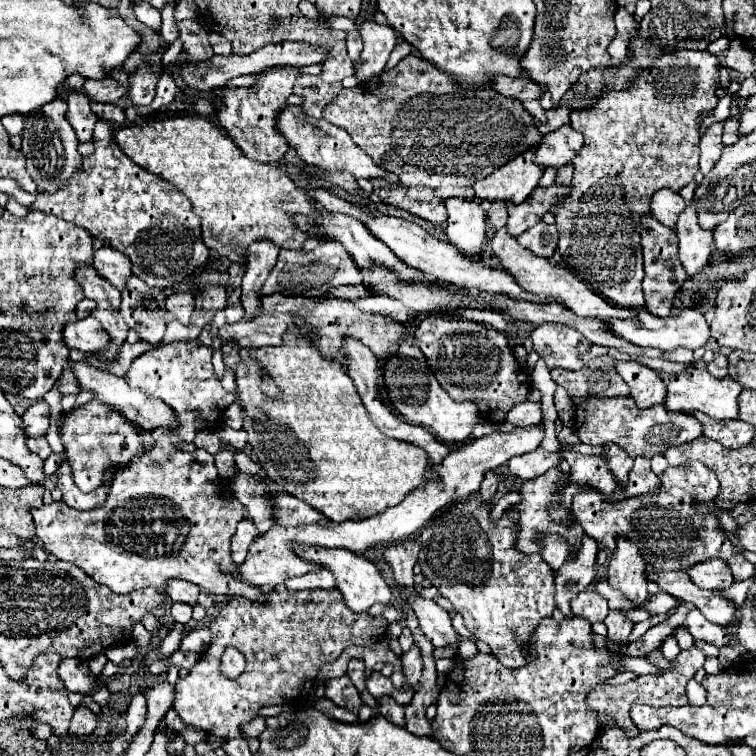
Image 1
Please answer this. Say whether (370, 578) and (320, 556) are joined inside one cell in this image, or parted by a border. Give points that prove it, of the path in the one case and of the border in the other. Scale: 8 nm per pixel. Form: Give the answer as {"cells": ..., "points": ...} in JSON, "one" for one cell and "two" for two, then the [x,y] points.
{"cells":"one","points":[[345,561]]}

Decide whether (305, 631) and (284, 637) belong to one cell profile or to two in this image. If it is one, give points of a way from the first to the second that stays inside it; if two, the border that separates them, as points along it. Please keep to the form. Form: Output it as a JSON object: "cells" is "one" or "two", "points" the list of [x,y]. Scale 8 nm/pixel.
{"cells":"one","points":[[298,632]]}

